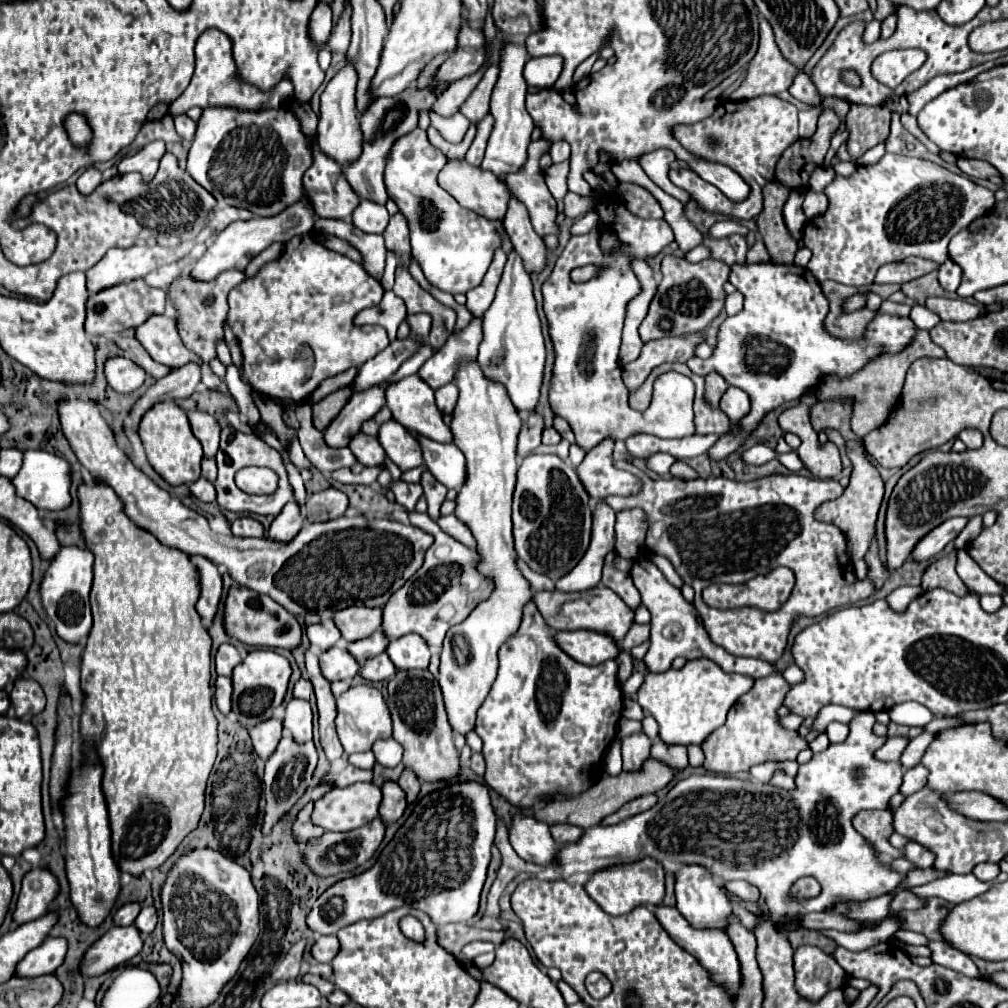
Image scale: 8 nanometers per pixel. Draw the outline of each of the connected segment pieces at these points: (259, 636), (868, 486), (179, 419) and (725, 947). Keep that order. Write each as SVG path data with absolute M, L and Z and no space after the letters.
M235 586L229 590L227 602L225 602L225 630L229 636L249 646L291 650L301 642L301 626L291 612L287 612L281 604L275 604L275 600L271 600L269 596L261 596L241 586Z
M845 440L845 448L847 448L847 456L859 456L859 460L851 460L853 464L853 472L851 472L851 482L845 488L843 496L839 496L839 500L831 500L831 502L823 502L817 510L815 510L815 518L823 520L823 522L833 522L847 538L847 550L853 558L853 562L861 560L869 548L869 542L873 538L875 532L875 520L877 520L877 512L883 500L883 480L877 472L877 468L869 462L867 458L867 450L863 446L861 440Z
M173 400L159 402L151 410L145 412L143 420L139 422L139 436L141 436L149 462L169 484L173 484L173 486L191 484L199 478L203 450L201 450L199 440L191 432L185 410L181 406L177 406Z
M659 906L655 908L655 916L657 920L661 922L661 926L669 932L669 936L681 946L685 948L691 956L695 956L695 960L709 972L711 980L715 984L719 984L727 994L731 994L733 1000L737 1000L739 996L739 986L741 986L741 964L739 964L739 958L737 958L737 952L729 940L727 934L719 932L719 930L695 930L681 914L677 908L665 908L665 906Z

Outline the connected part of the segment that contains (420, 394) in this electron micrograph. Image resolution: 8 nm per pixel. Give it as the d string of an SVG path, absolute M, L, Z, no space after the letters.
M407 376L395 384L389 384L387 392L385 392L385 398L387 398L387 408L391 410L393 418L403 424L405 428L409 428L411 432L417 432L421 436L427 436L431 440L437 440L437 442L451 442L453 436L451 436L451 430L449 426L445 426L443 422L443 416L439 412L439 408L435 406L435 398L433 398L433 388L419 380L419 376Z

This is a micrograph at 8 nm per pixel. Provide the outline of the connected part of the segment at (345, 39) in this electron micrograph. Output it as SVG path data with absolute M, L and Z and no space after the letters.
M347 2L345 14L333 26L333 32L331 32L329 40L327 40L327 48L331 52L343 52L343 54L347 52L349 40L351 40L351 22L349 22L349 18L351 18L351 8L349 8L349 2Z

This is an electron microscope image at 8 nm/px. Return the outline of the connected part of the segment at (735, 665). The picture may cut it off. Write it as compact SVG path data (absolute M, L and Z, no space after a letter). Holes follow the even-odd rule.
M647 554L633 560L631 578L633 578L633 584L637 586L637 590L641 592L643 606L651 612L651 648L643 658L647 672L661 674L661 672L669 670L671 662L679 656L685 660L695 660L695 658L715 660L715 664L719 664L719 668L723 668L725 672L745 674L745 676L751 676L753 680L769 676L773 672L773 666L769 662L755 660L755 658L739 658L739 656L733 656L727 650L719 648L717 644L713 644L711 638L707 636L707 632L703 630L703 624L699 622L699 614L697 614L695 606L685 602L685 598L681 596L681 590L667 582L663 572L653 564L653 560ZM665 628L673 628L669 638L663 634Z

